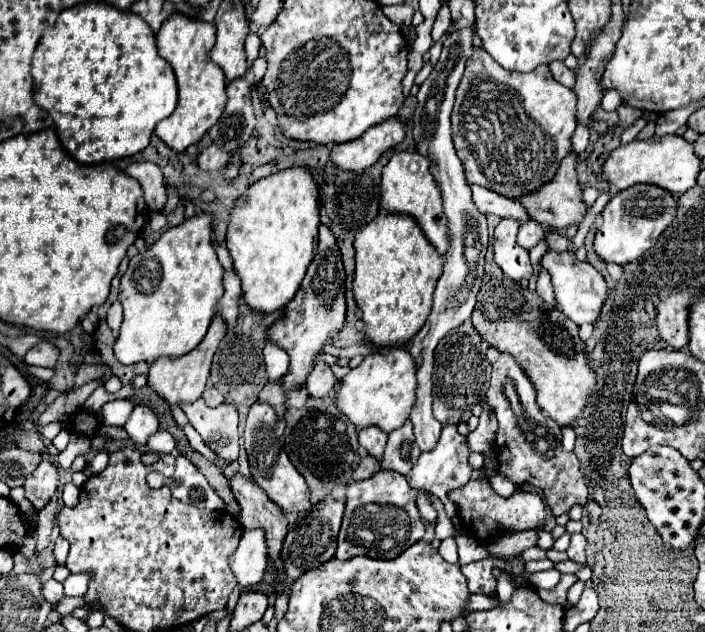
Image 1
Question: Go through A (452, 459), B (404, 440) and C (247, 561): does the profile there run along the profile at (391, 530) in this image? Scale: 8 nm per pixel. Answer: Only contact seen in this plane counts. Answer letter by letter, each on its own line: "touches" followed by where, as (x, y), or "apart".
A: touches (408, 482)
B: touches (394, 470)
C: apart

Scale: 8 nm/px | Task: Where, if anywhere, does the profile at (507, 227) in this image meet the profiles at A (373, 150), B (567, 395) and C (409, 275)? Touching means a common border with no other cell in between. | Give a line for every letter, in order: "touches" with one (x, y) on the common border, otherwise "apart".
A: apart
B: touches (513, 279)
C: apart

